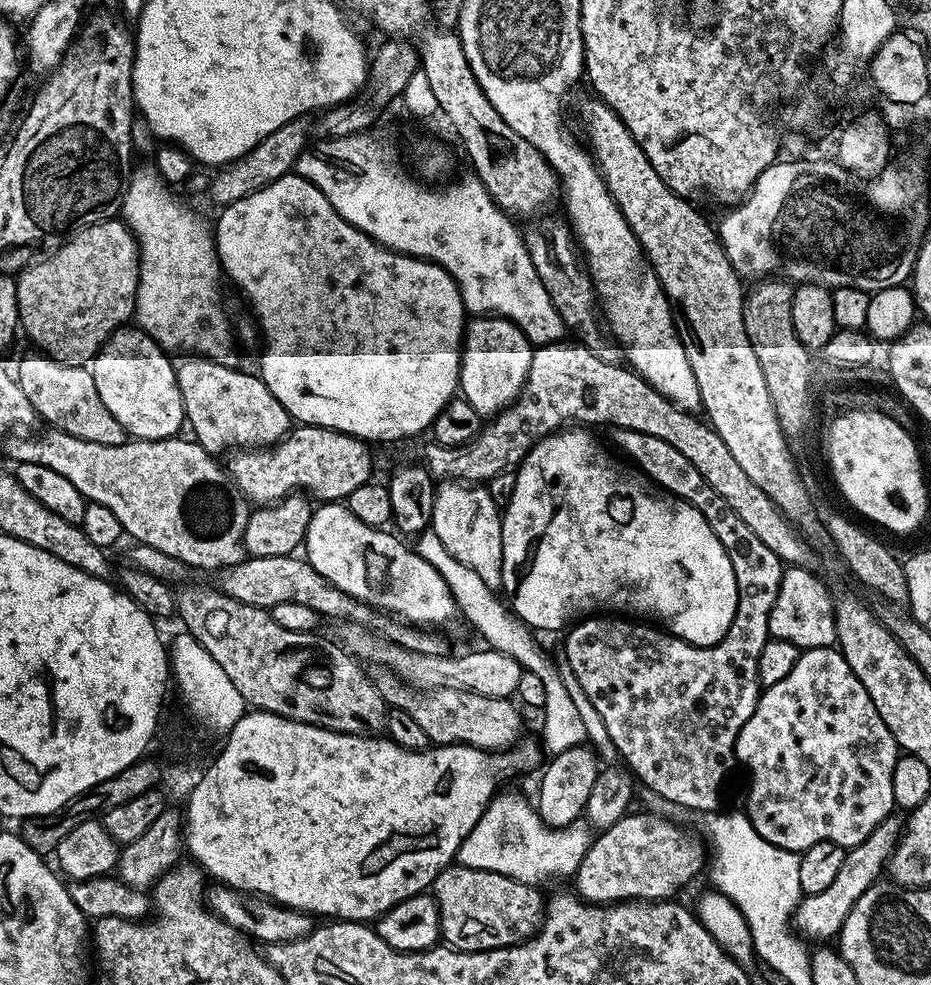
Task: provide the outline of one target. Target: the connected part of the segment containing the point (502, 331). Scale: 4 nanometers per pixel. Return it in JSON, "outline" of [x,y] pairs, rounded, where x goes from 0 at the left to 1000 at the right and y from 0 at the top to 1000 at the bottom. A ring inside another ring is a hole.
{"outline":[[[516,319],[502,326],[494,354],[493,401],[517,424],[527,424],[556,404],[569,376],[574,350],[552,326],[542,321]]]}

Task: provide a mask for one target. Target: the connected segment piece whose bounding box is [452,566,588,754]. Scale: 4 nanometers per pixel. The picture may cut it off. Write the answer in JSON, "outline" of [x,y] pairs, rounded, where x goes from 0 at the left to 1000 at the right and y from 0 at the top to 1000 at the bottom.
{"outline":[[[498,575],[490,577],[490,589],[485,589],[485,593],[494,593],[494,597],[490,597],[490,601],[485,604],[490,608],[493,624],[499,625],[507,632],[508,640],[520,649],[519,653],[532,662],[548,664],[548,668],[559,673],[562,681],[573,682],[578,684],[578,688],[582,688],[582,696],[586,696],[586,713],[582,720],[583,758],[590,764],[596,765],[606,759],[626,756],[632,750],[632,742],[629,737],[625,737],[625,729],[621,729],[621,717],[617,717],[617,709],[612,709],[608,696],[604,696],[604,688],[594,671],[589,671],[584,667],[583,660],[576,655],[577,643],[568,638],[545,612],[537,613],[535,609],[537,607],[521,595],[518,587],[513,587],[513,583],[498,581]]]}

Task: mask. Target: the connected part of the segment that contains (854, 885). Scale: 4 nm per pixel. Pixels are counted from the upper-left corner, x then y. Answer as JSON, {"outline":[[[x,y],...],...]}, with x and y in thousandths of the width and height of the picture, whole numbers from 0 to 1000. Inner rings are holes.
{"outline":[[[959,826],[952,829],[926,856],[908,864],[900,888],[896,895],[892,895],[892,899],[887,899],[887,904],[883,904],[883,908],[870,908],[860,913],[853,931],[854,945],[860,951],[869,955],[881,954],[876,956],[893,955],[889,954],[893,950],[894,953],[901,951],[913,924],[917,924],[917,916],[922,916],[922,912],[926,912],[926,908],[930,908],[932,901],[942,896],[951,884],[958,863],[969,848],[969,832],[965,828]]]}

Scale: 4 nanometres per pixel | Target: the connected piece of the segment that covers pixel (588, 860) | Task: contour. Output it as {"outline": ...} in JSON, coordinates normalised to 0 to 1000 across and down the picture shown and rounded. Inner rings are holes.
{"outline":[[[695,822],[680,823],[637,852],[617,890],[618,905],[633,918],[671,914],[715,914],[758,881],[758,857],[726,838],[725,831]]]}

